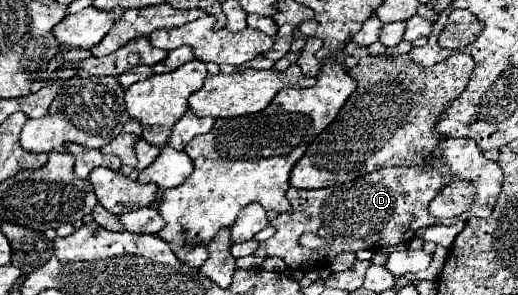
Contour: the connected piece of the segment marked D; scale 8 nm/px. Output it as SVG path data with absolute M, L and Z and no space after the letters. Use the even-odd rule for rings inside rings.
M442 139L434 149L432 159L424 165L384 167L380 171L364 175L364 179L358 177L356 181L348 181L344 185L332 185L312 191L290 187L288 195L292 207L290 211L270 221L270 225L276 229L276 235L262 241L260 249L264 249L268 257L284 259L290 269L310 271L328 267L332 259L342 251L376 251L378 247L410 241L416 237L418 229L436 223L436 219L428 213L428 203L452 181L470 181L476 189L476 199L472 201L470 209L452 221L492 215L502 187L502 173L498 163L488 161L472 139ZM302 233L316 233L332 241L332 251L304 251L304 247L298 243L298 237Z

